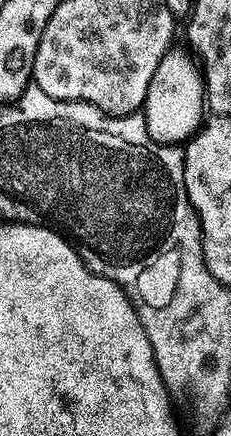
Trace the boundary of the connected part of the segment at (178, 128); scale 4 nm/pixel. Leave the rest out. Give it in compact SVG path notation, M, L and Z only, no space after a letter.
M172 49L161 57L153 81L149 81L147 100L141 114L147 121L147 132L153 141L168 145L183 145L199 129L205 114L205 84L197 63L186 50Z

